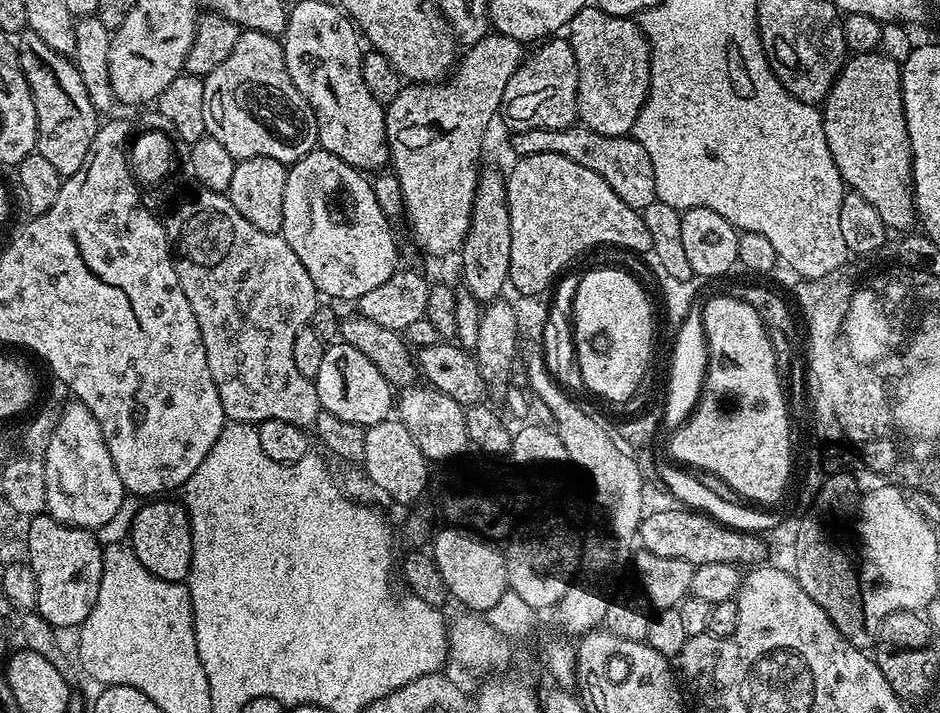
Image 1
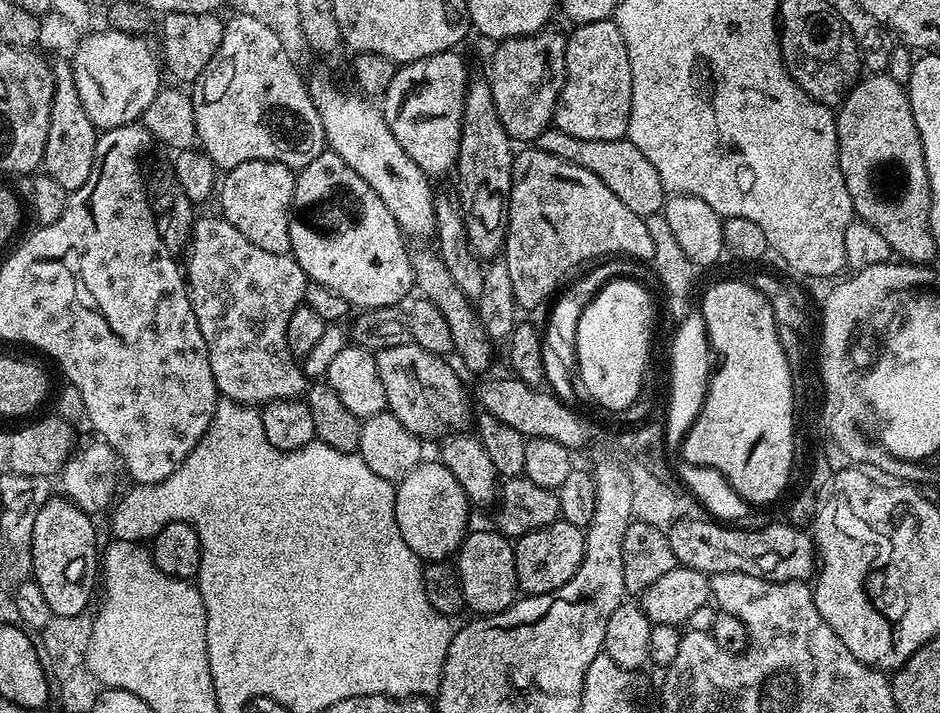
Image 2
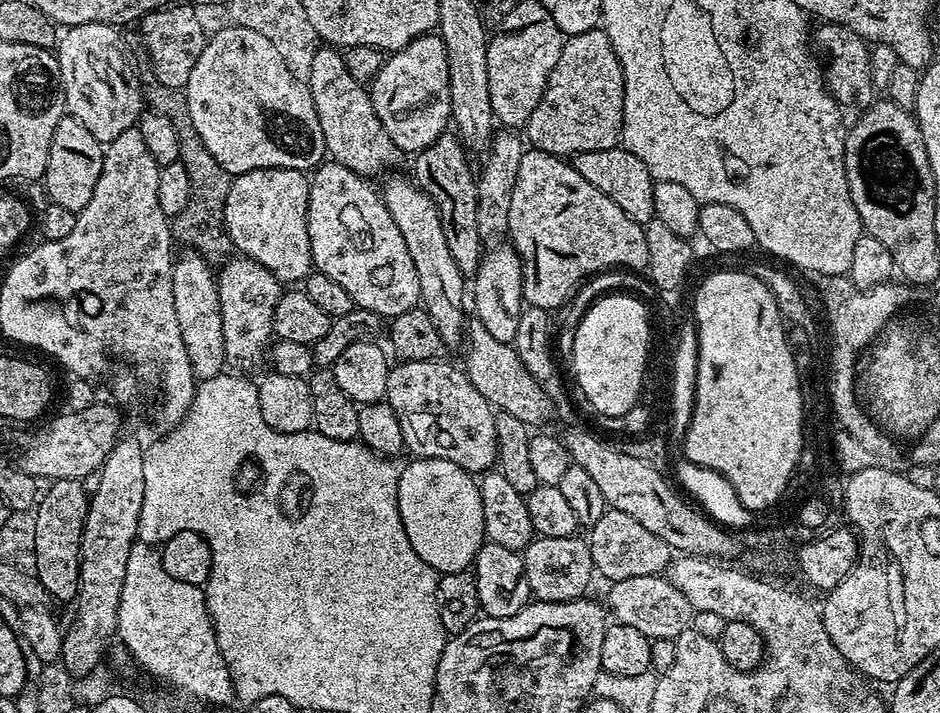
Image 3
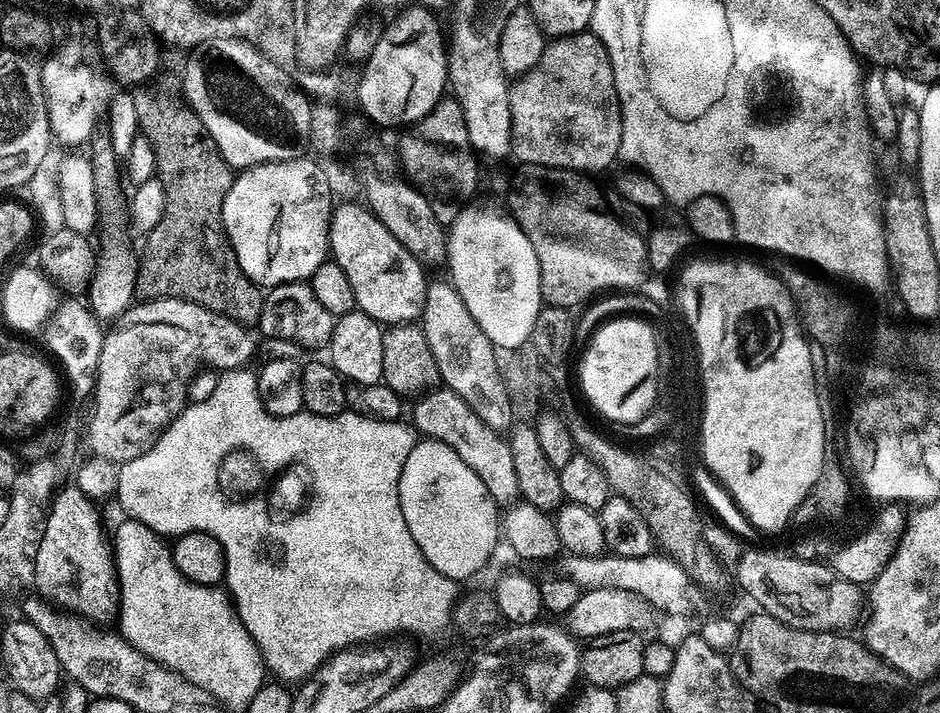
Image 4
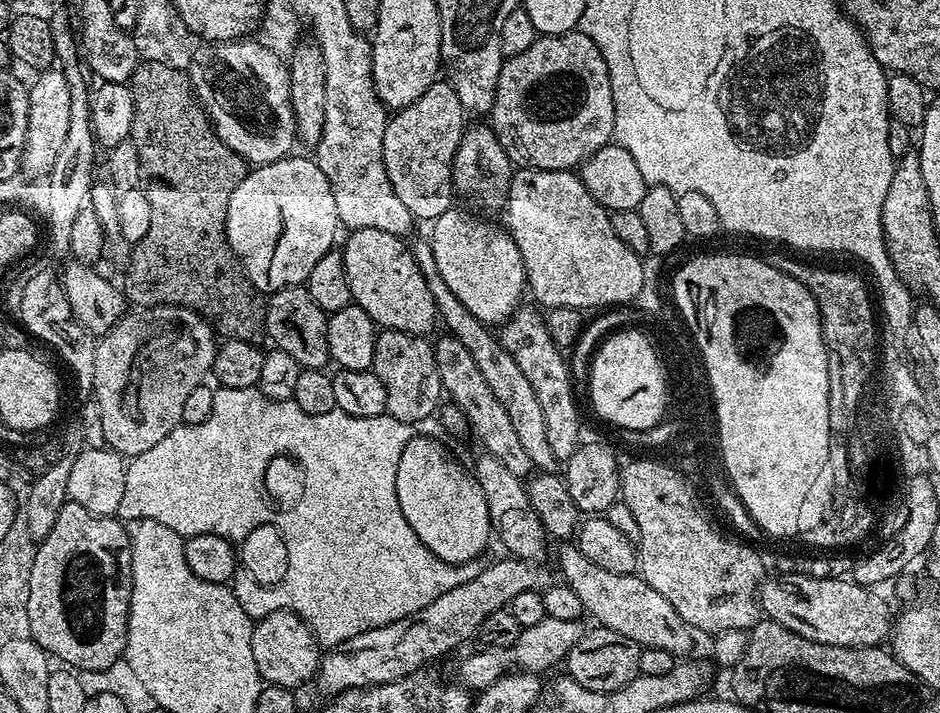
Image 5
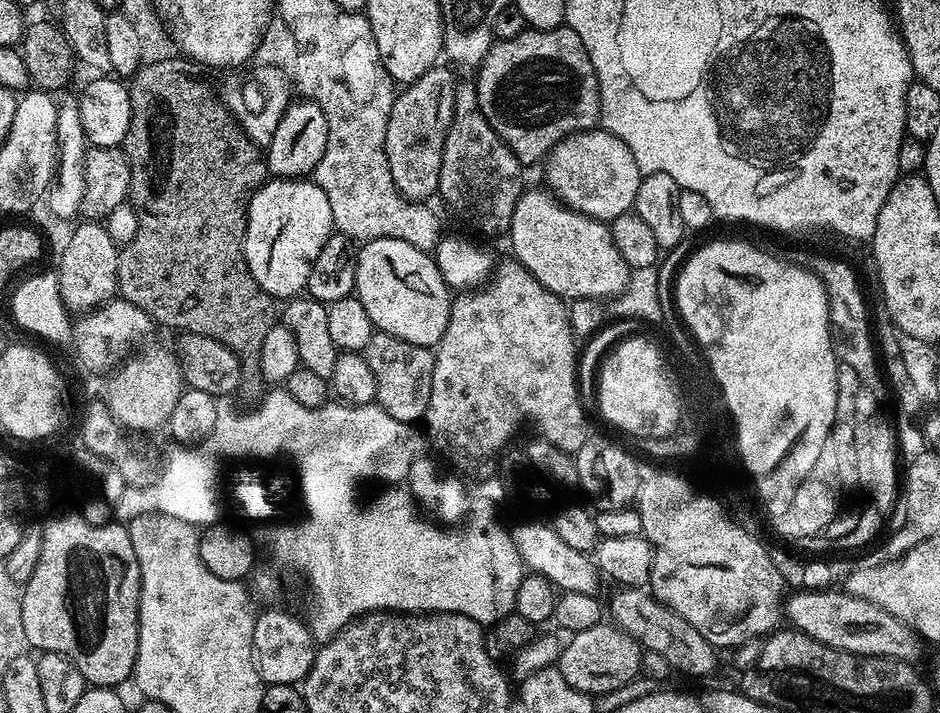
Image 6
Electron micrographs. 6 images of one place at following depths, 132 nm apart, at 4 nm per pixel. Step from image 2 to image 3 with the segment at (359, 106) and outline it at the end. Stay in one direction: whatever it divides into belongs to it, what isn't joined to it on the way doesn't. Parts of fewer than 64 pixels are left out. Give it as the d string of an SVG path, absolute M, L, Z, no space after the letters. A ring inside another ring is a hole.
M392 174L387 177L382 195L385 206L390 210L390 218L394 218L394 226L402 230L402 238L406 242L406 250L410 250L410 258L414 262L414 271L418 274L418 290L420 291L420 304L430 314L430 322L438 330L442 342L449 349L459 349L466 339L466 315L464 316L464 284L466 277L462 270L458 270L458 262L450 255L446 243L446 233L442 230L442 218L434 206L431 198L427 196L411 179L403 180L402 177Z

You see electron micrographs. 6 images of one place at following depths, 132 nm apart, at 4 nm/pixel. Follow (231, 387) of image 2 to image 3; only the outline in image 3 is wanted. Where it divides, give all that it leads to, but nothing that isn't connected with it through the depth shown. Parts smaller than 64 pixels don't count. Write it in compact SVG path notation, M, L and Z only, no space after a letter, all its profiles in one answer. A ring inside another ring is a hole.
M236 254L224 261L216 276L216 284L218 302L221 303L222 341L225 343L226 361L241 373L251 373L251 368L265 363L266 353L273 343L274 306L278 306L282 281L248 256Z

